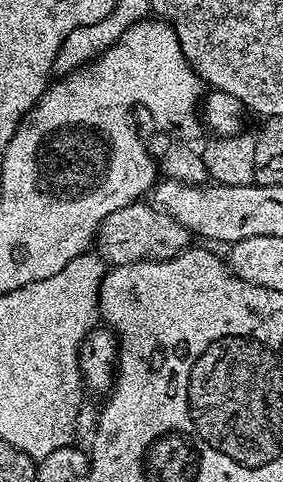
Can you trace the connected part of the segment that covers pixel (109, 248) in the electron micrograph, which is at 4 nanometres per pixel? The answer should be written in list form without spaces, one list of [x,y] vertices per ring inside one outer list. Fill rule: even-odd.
[[[137,200],[105,215],[94,237],[93,249],[103,262],[114,267],[132,265],[134,261],[164,261],[183,252],[192,241],[192,234],[185,227],[181,227],[177,219],[156,211],[142,200]]]

